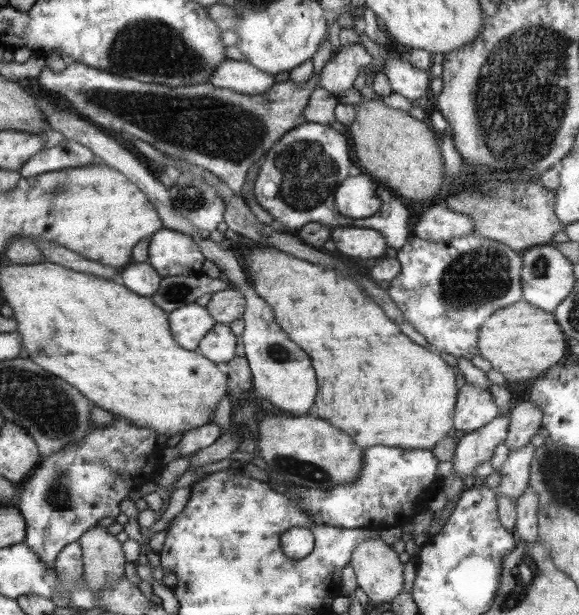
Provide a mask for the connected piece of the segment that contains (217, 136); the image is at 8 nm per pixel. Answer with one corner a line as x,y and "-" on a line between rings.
362,44
341,46
335,52
334,58
328,60
317,75
312,75
305,83
295,83
293,80
275,82
262,94
247,95
246,93
234,92
227,88
218,88
212,83
192,84
178,88
156,83
147,83
111,73
107,70
92,68
82,62
66,61
66,68
61,72
54,72
47,64
43,67
36,81
42,88
64,96
70,106
76,108
76,112
82,117
91,120
100,127
112,128
128,132
140,140
151,144
166,156
176,156
188,159
194,166
208,169
219,176
236,196
241,196
241,190
246,182
248,168
268,153
279,140
292,131
293,128
307,122
305,114
311,100
311,94
315,85
319,84
330,94
338,96
342,90
348,90
354,86
354,80
358,72
365,66
374,63
372,56
368,54

